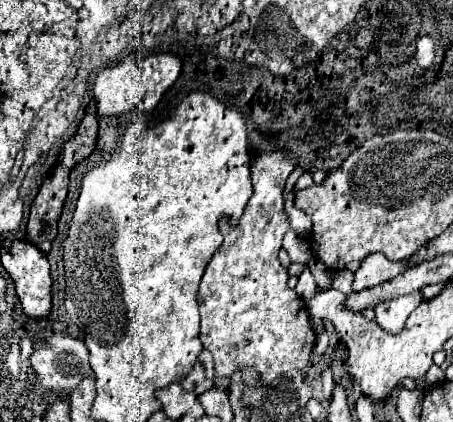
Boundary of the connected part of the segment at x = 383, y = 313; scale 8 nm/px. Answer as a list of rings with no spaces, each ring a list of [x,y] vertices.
[[[420,291],[404,295],[404,297],[396,297],[392,301],[384,301],[384,303],[374,307],[376,323],[384,331],[386,329],[402,329],[404,321],[420,305],[420,301],[422,301],[422,293]]]

